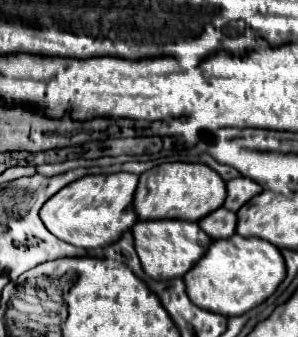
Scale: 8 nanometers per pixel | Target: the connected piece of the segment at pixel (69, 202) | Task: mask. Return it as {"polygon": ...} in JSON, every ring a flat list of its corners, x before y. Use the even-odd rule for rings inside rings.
{"polygon":[[118,172,108,176,84,176,70,186,64,186,56,196,52,196,40,210,44,226,60,240,78,248,102,248,116,240,126,230,132,230,138,216,132,208,134,190,138,184,136,174]]}

